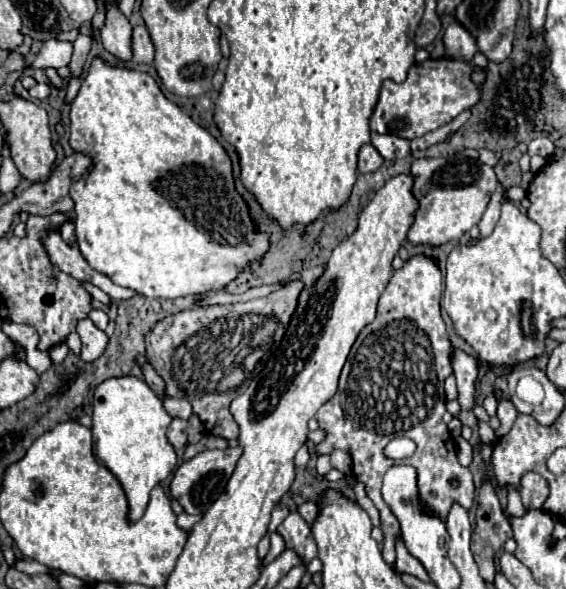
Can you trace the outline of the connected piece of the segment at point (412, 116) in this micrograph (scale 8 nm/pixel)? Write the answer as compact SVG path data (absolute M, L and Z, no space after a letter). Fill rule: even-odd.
M438 58L426 60L424 64L412 64L402 84L386 80L380 90L380 100L370 120L370 128L378 134L394 134L400 138L420 138L448 122L460 112L470 110L480 102L482 90L472 82L476 66L462 58Z

